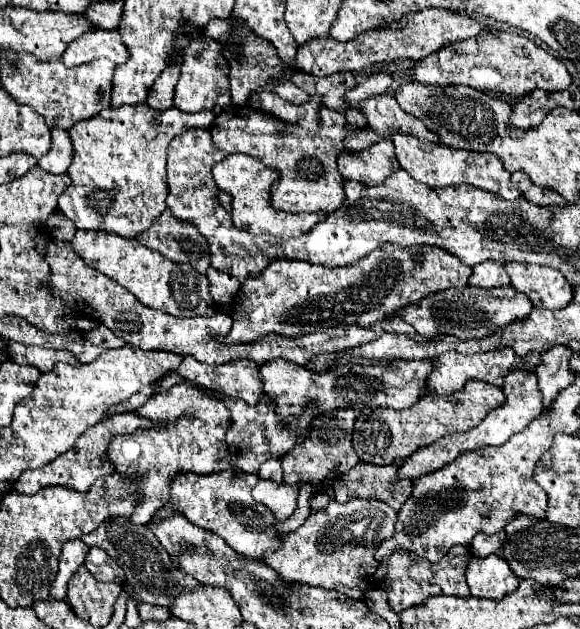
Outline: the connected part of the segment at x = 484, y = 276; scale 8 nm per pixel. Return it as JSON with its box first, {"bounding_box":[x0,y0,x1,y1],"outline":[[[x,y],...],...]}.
{"bounding_box":[469,261,509,289],"outline":[[[483,261],[473,267],[473,275],[469,277],[469,285],[491,289],[491,287],[507,287],[509,275],[505,273],[505,267],[495,261]]]}

